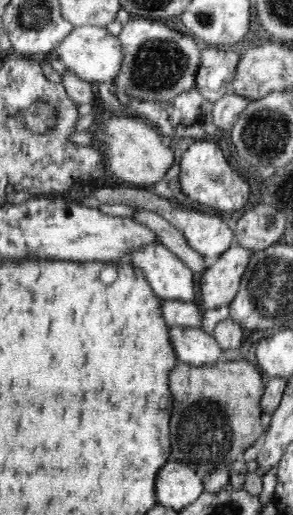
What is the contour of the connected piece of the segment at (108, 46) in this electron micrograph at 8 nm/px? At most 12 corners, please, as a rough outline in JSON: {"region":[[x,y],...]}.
{"region":[[73,28],[54,55],[88,83],[106,83],[123,60],[107,28]]}

